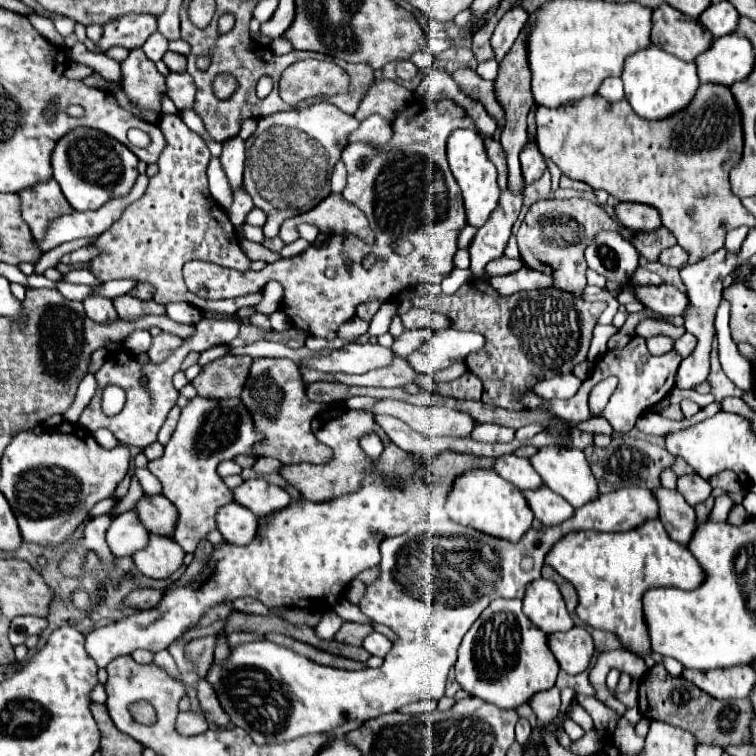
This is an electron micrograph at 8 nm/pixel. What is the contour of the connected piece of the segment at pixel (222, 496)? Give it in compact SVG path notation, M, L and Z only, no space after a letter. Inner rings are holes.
M194 397L180 415L178 427L164 447L164 455L148 463L152 475L162 483L162 495L168 497L176 509L178 519L174 525L174 541L186 551L194 553L196 543L206 537L208 531L216 529L216 511L234 501L232 491L216 473L220 461L234 459L236 455L250 455L254 445L262 443L264 435L254 427L252 415L240 399L204 399Z

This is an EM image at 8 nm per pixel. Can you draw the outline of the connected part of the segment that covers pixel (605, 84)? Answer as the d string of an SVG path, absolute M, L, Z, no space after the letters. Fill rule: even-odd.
M608 77L602 81L598 95L604 97L606 101L614 103L614 101L622 101L624 99L624 89L622 89L622 81L620 77Z

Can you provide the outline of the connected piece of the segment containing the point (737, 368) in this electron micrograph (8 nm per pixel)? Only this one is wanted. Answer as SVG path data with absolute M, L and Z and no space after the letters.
M722 301L718 307L718 319L716 319L716 331L718 331L718 351L720 351L720 363L728 379L742 391L754 391L754 369L752 365L738 353L736 343L730 337L728 327L728 311L730 305Z

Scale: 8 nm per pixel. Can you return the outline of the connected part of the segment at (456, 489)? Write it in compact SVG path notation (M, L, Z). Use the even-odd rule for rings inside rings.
M470 469L458 475L446 497L446 511L458 525L466 525L508 541L518 541L518 537L522 537L522 533L532 527L534 519L522 493L506 479L498 477L498 473L494 473L492 469Z

